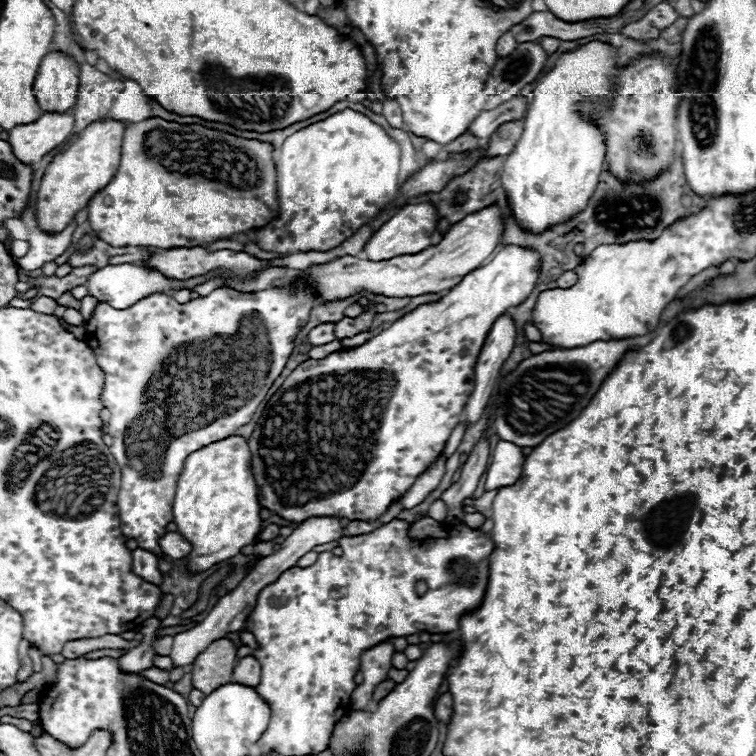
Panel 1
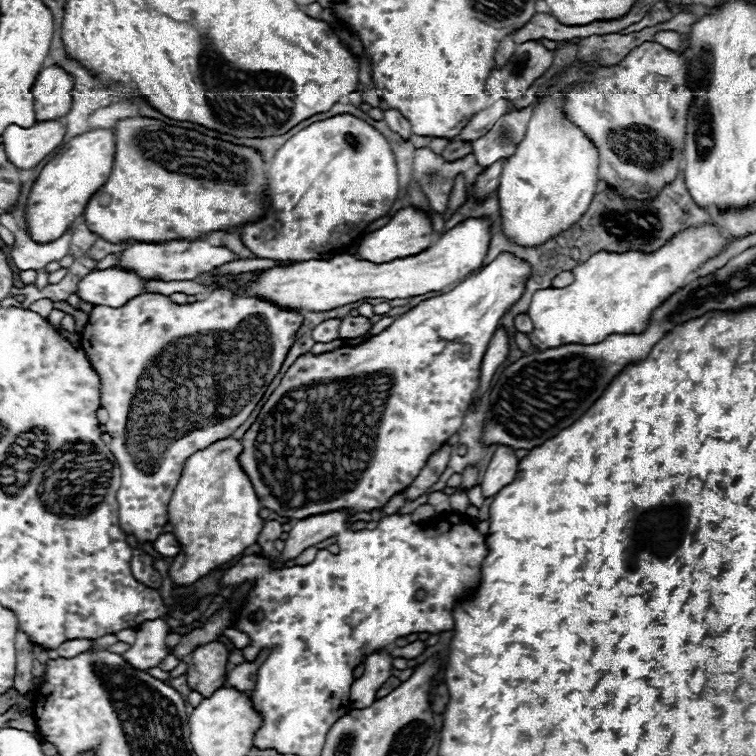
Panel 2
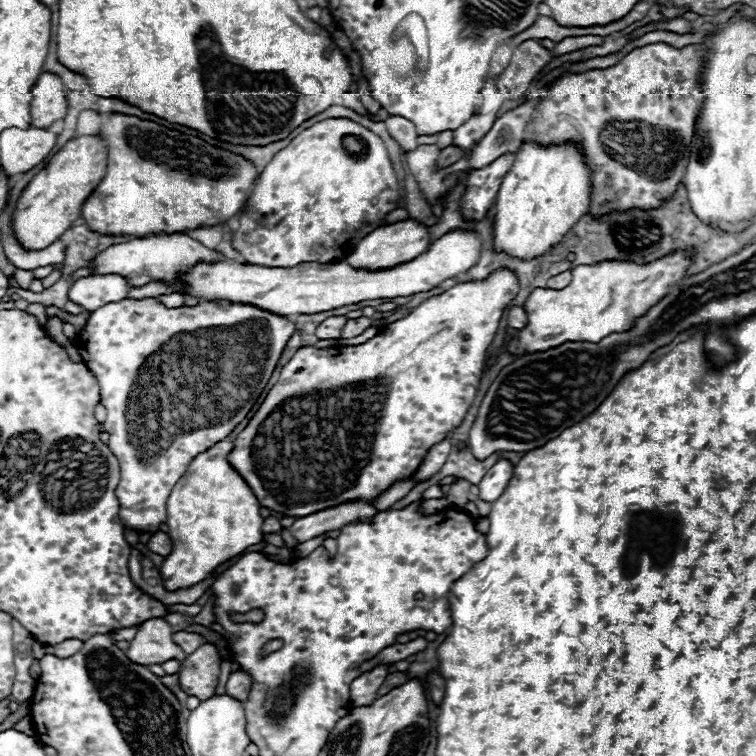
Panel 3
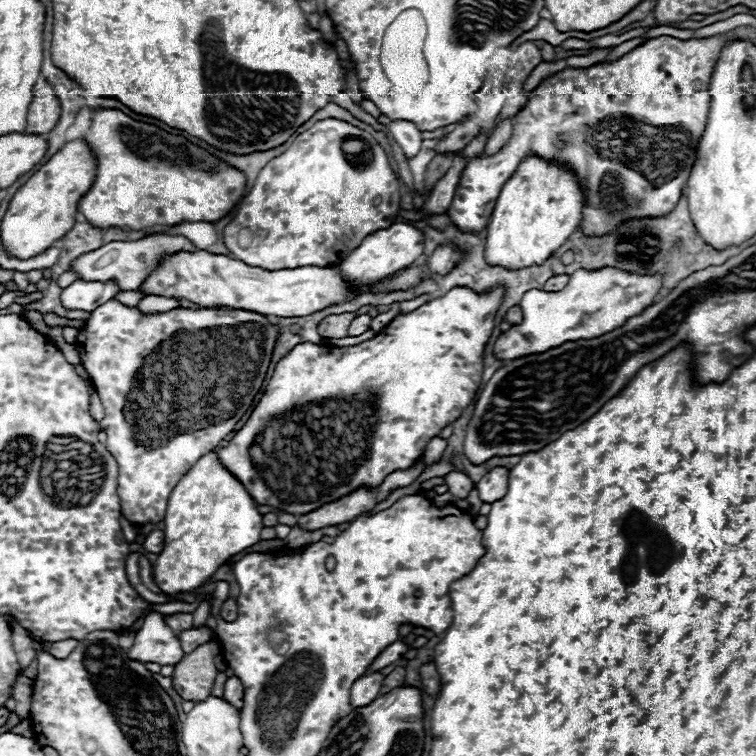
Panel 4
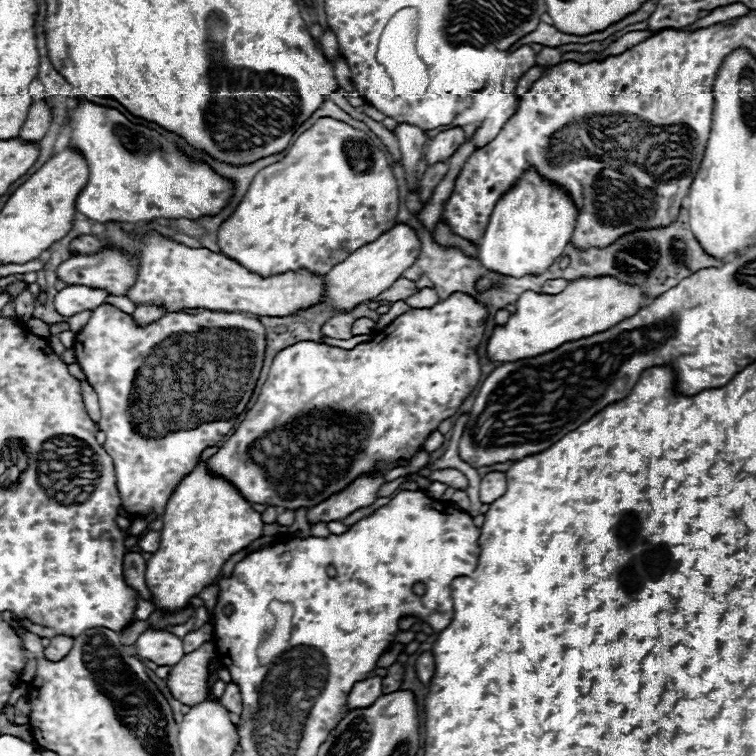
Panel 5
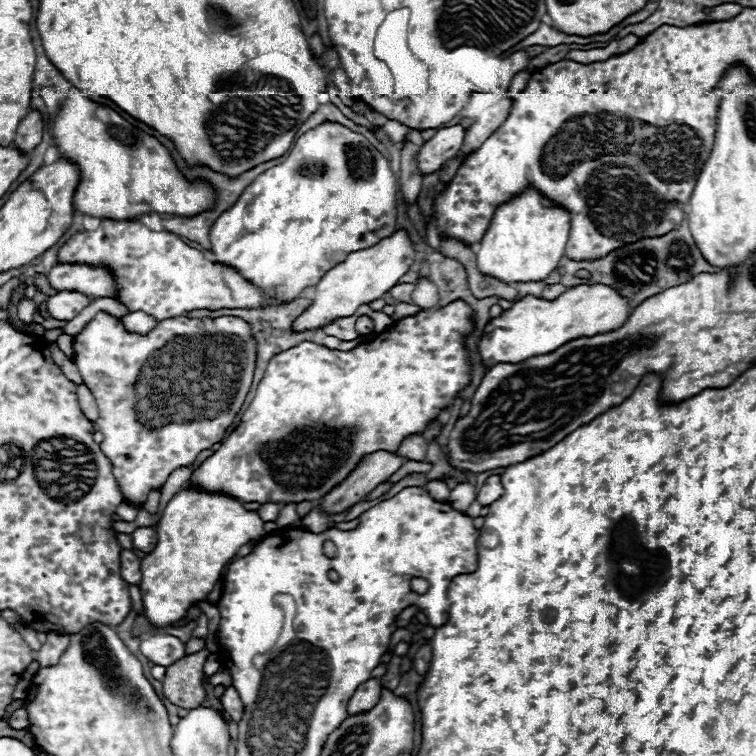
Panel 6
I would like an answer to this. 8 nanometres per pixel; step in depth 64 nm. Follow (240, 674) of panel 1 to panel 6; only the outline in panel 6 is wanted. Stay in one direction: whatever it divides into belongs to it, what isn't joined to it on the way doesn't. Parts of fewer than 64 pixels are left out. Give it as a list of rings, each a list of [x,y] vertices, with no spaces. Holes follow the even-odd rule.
[[[232,686],[226,688],[226,692],[222,696],[222,708],[234,722],[238,722],[242,718],[244,706],[242,706],[242,702],[240,702],[240,698],[238,698],[238,694],[236,694],[236,690]]]

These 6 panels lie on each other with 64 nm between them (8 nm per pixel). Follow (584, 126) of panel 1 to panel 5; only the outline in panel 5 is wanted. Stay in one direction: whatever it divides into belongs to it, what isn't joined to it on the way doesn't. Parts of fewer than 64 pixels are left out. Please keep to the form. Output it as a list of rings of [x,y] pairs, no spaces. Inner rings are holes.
[[[526,170],[520,182],[508,190],[496,204],[490,222],[486,226],[486,232],[478,246],[478,260],[486,270],[498,272],[502,276],[522,278],[528,274],[544,274],[564,252],[566,244],[570,242],[570,236],[576,226],[578,210],[574,202],[556,186],[550,186],[546,180],[542,180],[534,170]]]

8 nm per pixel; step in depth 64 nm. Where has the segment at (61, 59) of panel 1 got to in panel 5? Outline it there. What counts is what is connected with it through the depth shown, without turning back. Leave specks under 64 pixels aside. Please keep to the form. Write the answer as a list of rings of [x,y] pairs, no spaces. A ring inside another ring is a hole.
[[[40,100],[40,102],[34,102],[28,110],[28,116],[18,132],[18,138],[22,142],[40,142],[50,126],[50,120],[52,120],[52,114],[50,114],[50,106]]]

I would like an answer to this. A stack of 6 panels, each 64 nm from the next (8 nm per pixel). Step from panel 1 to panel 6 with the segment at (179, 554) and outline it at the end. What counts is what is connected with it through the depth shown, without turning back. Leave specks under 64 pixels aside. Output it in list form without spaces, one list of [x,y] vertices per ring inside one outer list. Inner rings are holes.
[[[152,526],[136,528],[132,534],[132,546],[142,552],[150,552],[156,546],[156,530]]]

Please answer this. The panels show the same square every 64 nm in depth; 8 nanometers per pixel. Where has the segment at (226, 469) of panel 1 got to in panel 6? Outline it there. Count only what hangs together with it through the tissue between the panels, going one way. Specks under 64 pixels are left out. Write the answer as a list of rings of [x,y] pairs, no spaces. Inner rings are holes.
[[[180,490],[164,508],[156,524],[156,548],[142,562],[142,604],[144,616],[154,628],[168,628],[182,620],[190,606],[206,602],[222,568],[232,560],[240,546],[264,536],[264,522],[256,512],[248,512],[230,496]]]

